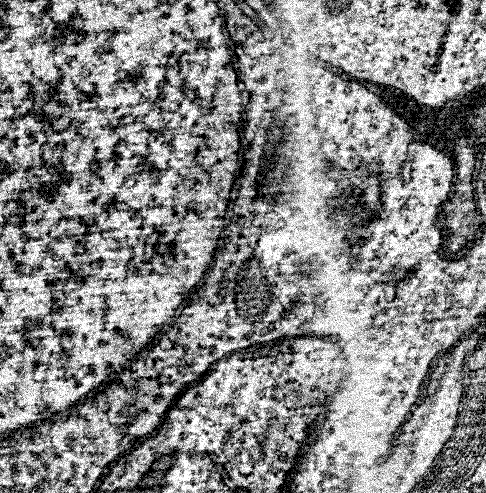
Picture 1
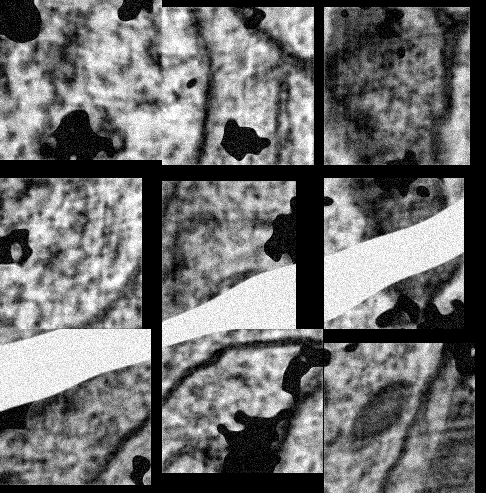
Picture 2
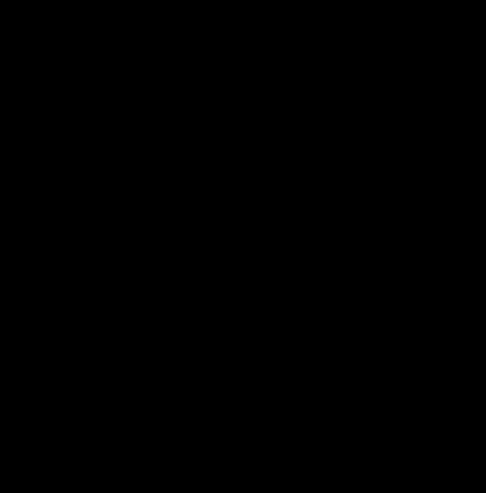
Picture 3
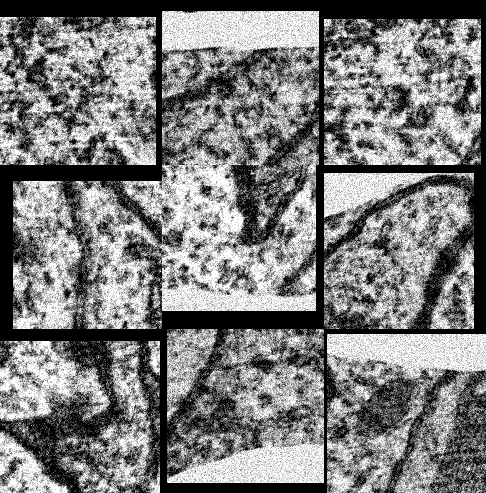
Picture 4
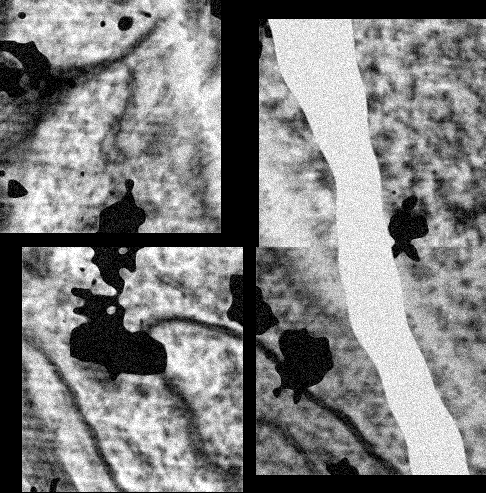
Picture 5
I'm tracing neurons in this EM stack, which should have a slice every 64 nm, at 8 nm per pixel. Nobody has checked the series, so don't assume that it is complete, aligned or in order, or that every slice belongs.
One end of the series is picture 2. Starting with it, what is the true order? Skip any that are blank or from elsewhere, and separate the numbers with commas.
2, 4, 5, 1

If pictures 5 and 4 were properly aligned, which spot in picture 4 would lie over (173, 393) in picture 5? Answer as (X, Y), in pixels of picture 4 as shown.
(453, 269)

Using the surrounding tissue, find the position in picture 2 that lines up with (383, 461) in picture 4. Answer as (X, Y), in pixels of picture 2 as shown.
(377, 465)

